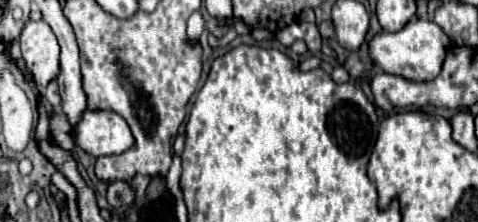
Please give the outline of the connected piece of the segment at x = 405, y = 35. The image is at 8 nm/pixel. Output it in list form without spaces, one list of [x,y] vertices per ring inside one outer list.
[[[412,18],[400,32],[380,32],[370,42],[372,60],[388,74],[404,76],[406,80],[434,80],[440,74],[444,52],[450,48],[450,40],[444,30],[432,20]]]

